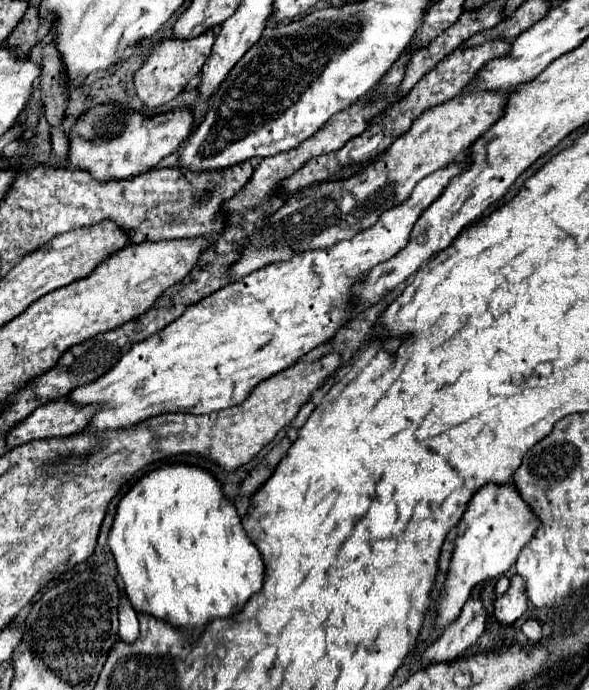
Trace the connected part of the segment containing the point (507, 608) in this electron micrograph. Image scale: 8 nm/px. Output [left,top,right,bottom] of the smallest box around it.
[494,575,526,627]

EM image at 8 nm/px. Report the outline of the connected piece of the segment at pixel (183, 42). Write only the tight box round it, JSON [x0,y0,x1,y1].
[134,29,216,109]

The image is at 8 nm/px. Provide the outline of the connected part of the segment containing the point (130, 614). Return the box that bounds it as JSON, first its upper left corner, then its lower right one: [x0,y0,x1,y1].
[118,595,138,643]

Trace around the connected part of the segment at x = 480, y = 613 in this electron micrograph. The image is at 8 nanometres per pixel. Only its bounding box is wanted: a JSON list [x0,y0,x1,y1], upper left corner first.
[424,597,488,665]

